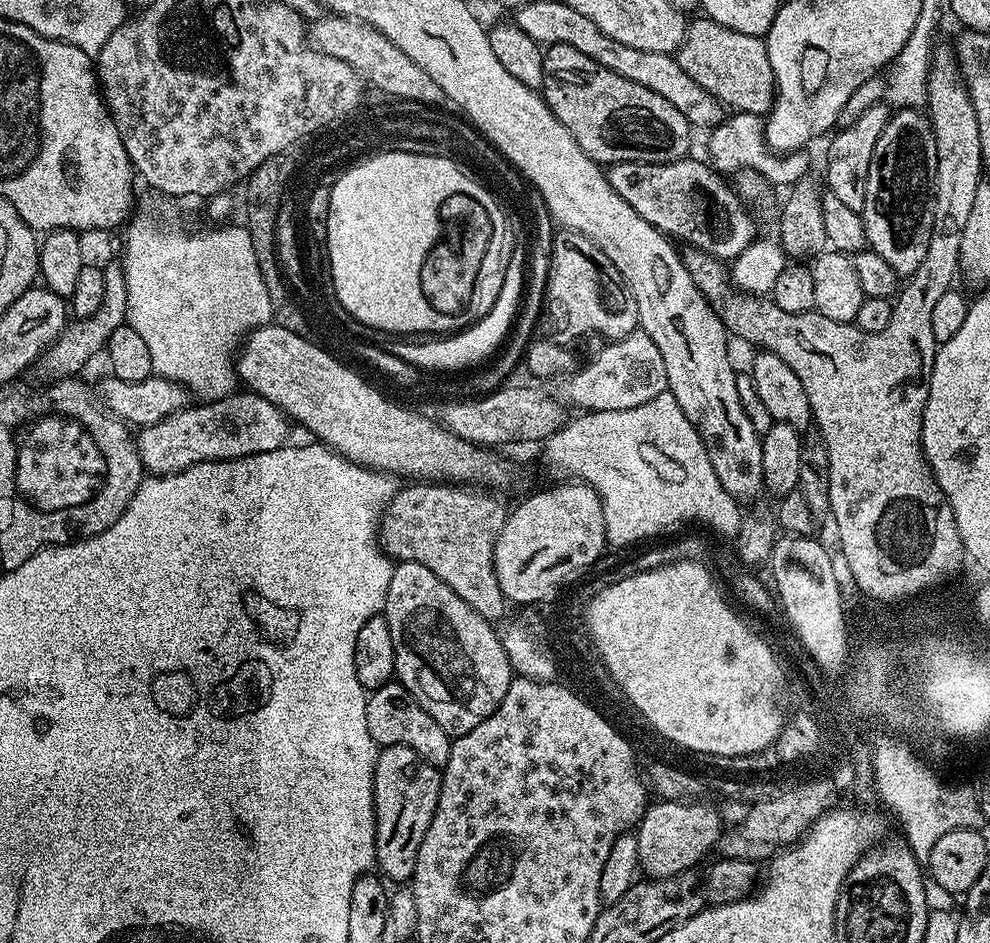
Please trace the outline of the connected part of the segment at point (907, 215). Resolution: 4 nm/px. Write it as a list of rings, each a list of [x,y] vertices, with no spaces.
[[[901,108],[893,111],[886,122],[886,130],[874,146],[874,158],[870,158],[870,174],[866,178],[866,206],[862,217],[865,226],[867,247],[878,253],[890,266],[894,266],[897,277],[907,278],[922,263],[930,246],[930,226],[934,226],[934,174],[936,173],[936,147],[934,130],[927,115],[919,108]]]

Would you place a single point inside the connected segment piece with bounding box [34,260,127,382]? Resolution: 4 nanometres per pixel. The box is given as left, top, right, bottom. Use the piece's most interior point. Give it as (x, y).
(80, 341)

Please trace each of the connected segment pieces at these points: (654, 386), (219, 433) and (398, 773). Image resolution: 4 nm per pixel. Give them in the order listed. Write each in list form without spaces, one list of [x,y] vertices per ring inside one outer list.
[[[635,331],[621,340],[613,340],[603,345],[605,348],[589,362],[588,365],[577,367],[563,381],[563,399],[584,412],[601,412],[602,410],[634,410],[634,406],[642,406],[642,402],[650,402],[650,398],[658,398],[658,394],[666,391],[666,370],[662,362],[662,354],[658,354],[658,346],[642,331]]]
[[[237,390],[229,396],[223,396],[220,400],[200,402],[197,405],[197,408],[189,406],[178,410],[174,414],[162,418],[162,422],[143,425],[135,433],[134,439],[140,461],[144,463],[145,469],[151,475],[169,476],[207,460],[237,460],[243,456],[278,450],[289,443],[290,421],[288,416],[278,406],[274,406],[274,402],[266,402],[266,398],[262,398],[258,394],[247,390]]]
[[[389,744],[379,749],[374,770],[375,867],[385,881],[393,880],[393,885],[404,886],[411,881],[418,862],[418,846],[422,846],[438,806],[441,775],[441,769],[423,760],[410,746]]]

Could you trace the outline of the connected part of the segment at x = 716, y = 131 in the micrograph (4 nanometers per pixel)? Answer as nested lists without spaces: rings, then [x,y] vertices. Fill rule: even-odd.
[[[735,112],[727,115],[707,135],[709,161],[713,168],[721,174],[735,174],[742,169],[750,168],[766,177],[768,182],[774,186],[780,188],[784,184],[791,186],[809,173],[807,170],[810,166],[810,152],[799,150],[785,156],[776,155],[765,139],[764,122],[764,116],[749,112]]]

